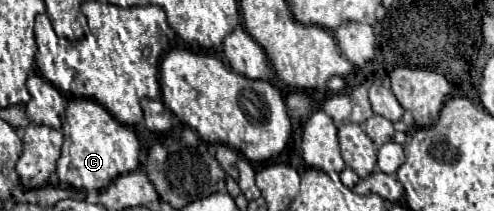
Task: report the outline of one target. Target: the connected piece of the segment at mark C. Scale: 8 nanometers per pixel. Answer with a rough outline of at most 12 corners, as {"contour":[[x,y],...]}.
{"contour":[[91,99],[67,105],[57,177],[103,189],[139,167],[139,139]]}

